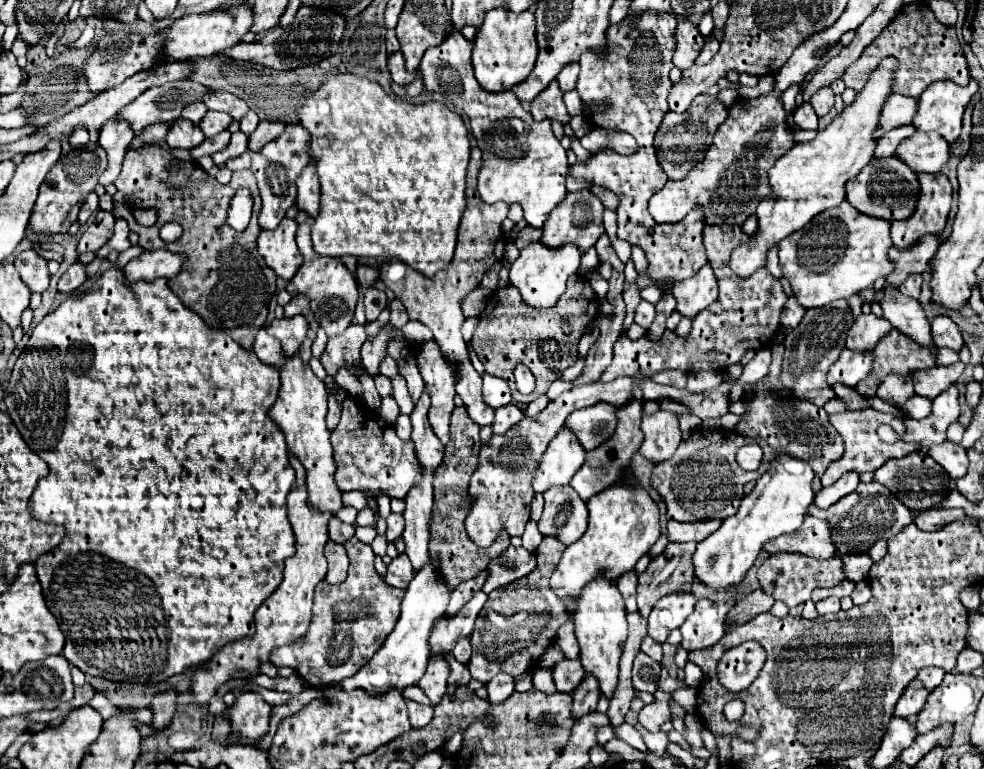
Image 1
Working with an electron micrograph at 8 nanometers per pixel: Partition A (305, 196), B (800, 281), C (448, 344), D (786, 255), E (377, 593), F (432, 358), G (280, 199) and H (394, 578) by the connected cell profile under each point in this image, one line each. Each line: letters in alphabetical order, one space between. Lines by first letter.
A
B D
C
E
F
G
H

